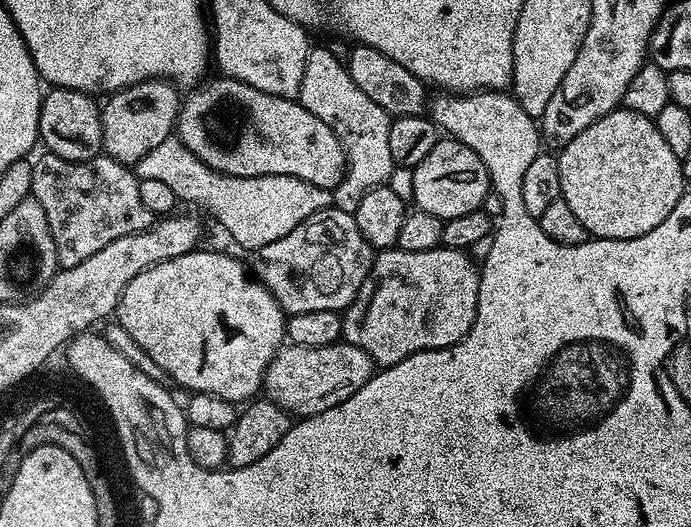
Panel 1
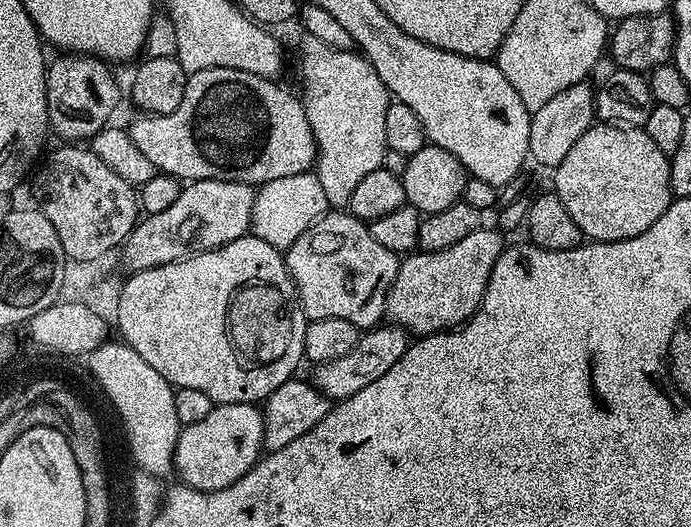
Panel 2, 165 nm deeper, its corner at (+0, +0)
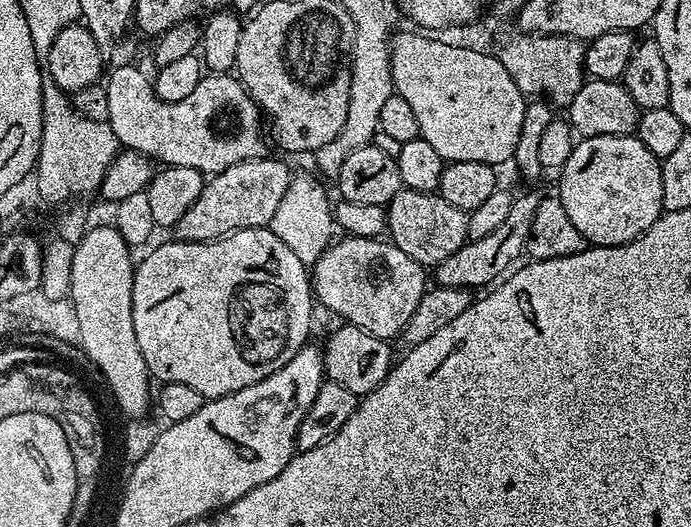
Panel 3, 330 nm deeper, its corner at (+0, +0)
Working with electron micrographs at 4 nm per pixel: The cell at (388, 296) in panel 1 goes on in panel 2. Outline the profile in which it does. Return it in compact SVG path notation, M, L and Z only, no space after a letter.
M481 226L455 246L437 252L417 250L400 260L400 269L388 291L387 319L417 337L459 329L480 308L494 262L504 253L506 241L488 226Z

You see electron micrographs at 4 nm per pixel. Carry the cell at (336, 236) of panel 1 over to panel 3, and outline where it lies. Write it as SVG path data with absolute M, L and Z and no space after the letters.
M345 235L330 245L316 264L311 265L310 279L319 307L321 304L322 307L329 308L334 315L341 316L339 319L345 324L353 324L378 338L392 342L395 341L395 336L397 339L403 333L414 310L418 310L418 302L426 291L424 272L425 265L414 262L410 254L402 254L402 250L398 250L398 246L387 239L371 240Z

